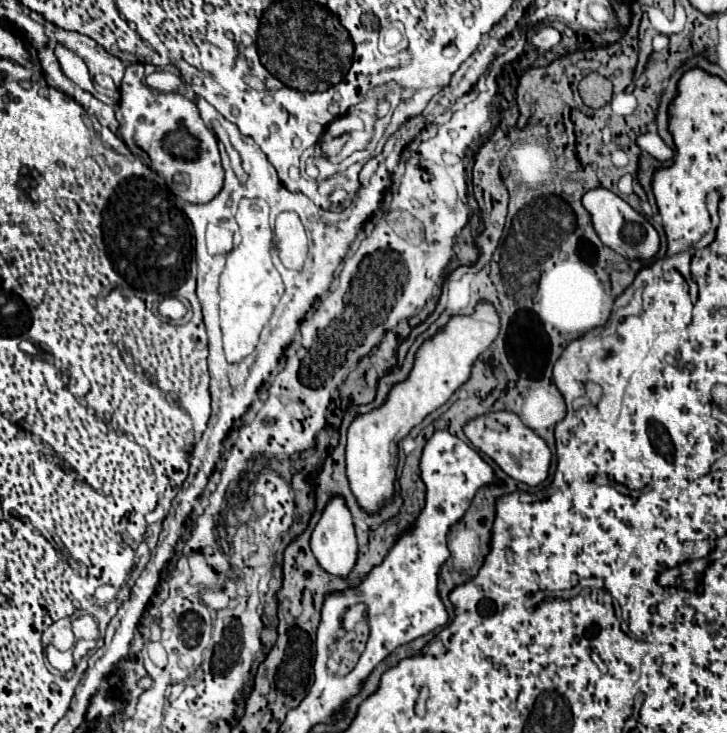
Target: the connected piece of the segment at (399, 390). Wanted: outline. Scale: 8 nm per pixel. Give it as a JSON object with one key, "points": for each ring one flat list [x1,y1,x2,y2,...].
{"points":[[480,301,472,315,452,315,430,339,416,351,410,375,392,385,382,407,356,415,348,427,346,445,346,475,364,511,374,513,380,505,392,499,398,465,398,441,406,437,428,413,444,405,450,395,470,377,470,367,476,357,492,345,500,329,500,317,492,303]]}

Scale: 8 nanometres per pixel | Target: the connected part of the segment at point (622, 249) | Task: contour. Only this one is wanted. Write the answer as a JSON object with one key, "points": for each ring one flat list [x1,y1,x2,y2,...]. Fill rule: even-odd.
{"points":[[596,187,596,189,590,189,584,193,582,203,584,203,584,209,592,217,592,225,596,229,600,241,604,245,608,245,610,249,614,249,616,253,620,253,622,257,626,257,626,259,652,259,658,253,660,237,658,237,656,229,646,221,644,215,634,211,616,193,608,191,604,187]]}

